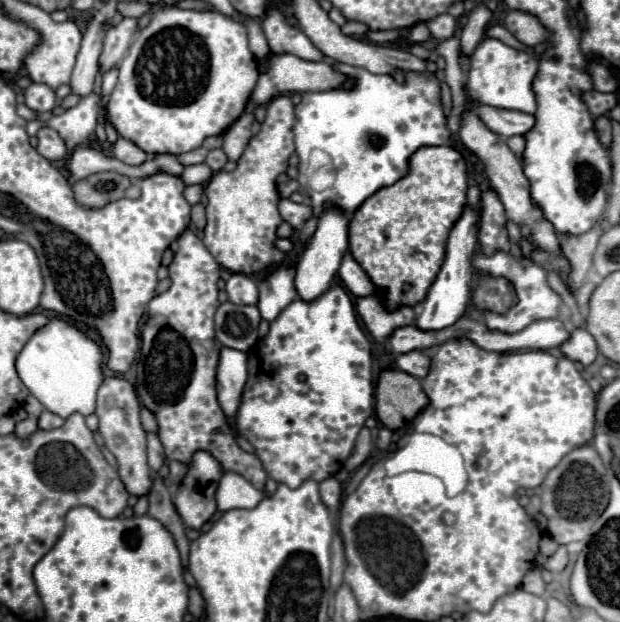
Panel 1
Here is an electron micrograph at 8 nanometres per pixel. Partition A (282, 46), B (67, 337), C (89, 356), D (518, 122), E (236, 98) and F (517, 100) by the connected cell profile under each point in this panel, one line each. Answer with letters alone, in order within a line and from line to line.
A
B C
D
E
F

